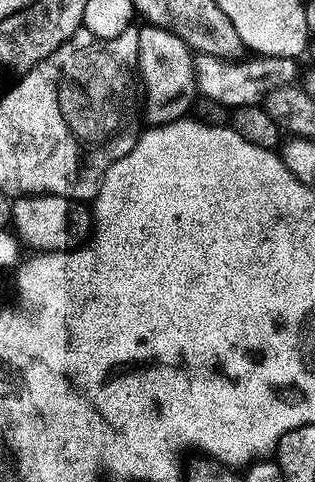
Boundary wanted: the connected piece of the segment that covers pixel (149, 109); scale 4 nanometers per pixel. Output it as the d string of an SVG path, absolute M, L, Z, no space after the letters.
M150 23L144 24L142 28L139 29L139 63L141 66L141 113L145 118L146 124L148 126L154 127L156 125L168 125L174 121L184 120L188 116L187 113L191 109L191 104L196 104L197 94L199 93L199 84L195 81L195 58L196 54L185 42L180 39L177 35L173 35L173 31L168 29L162 29L159 25L152 25Z

